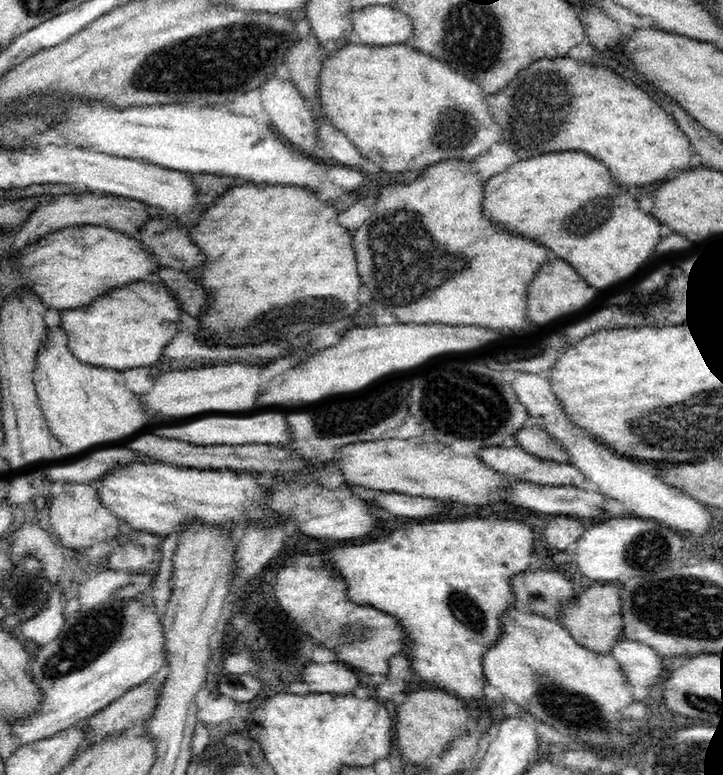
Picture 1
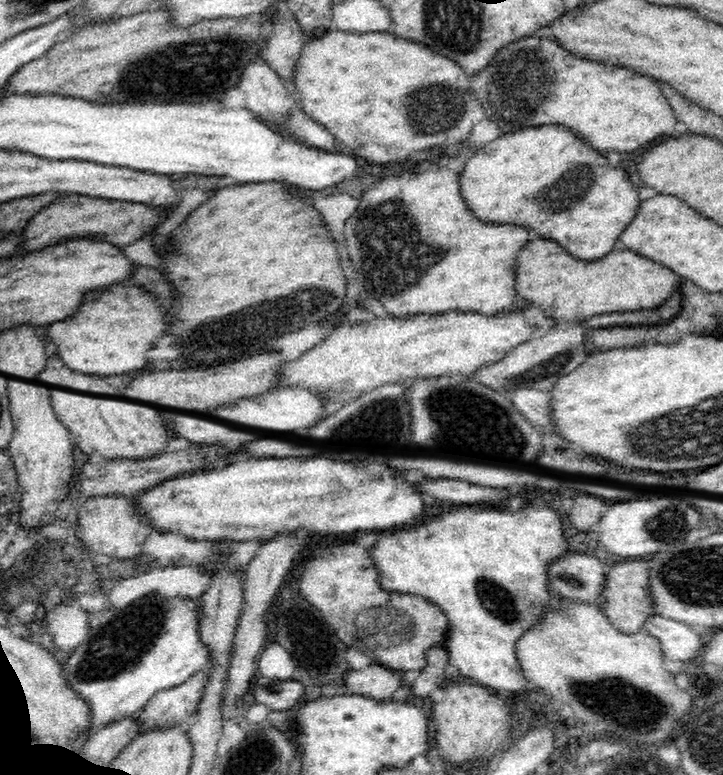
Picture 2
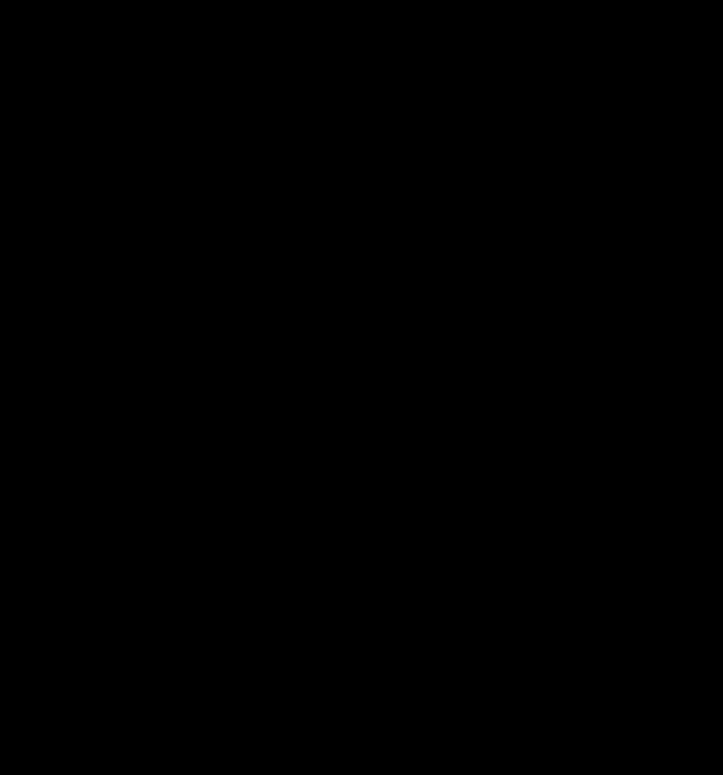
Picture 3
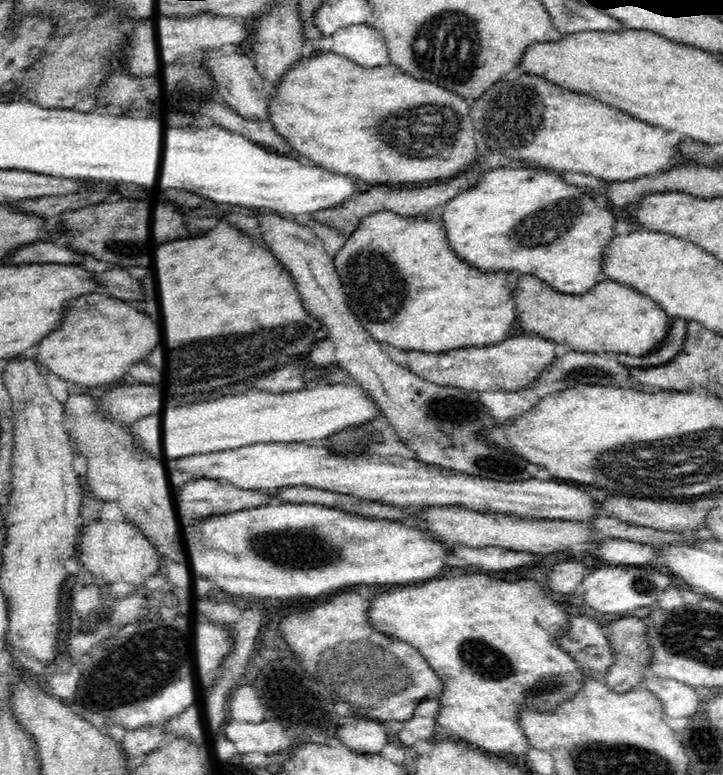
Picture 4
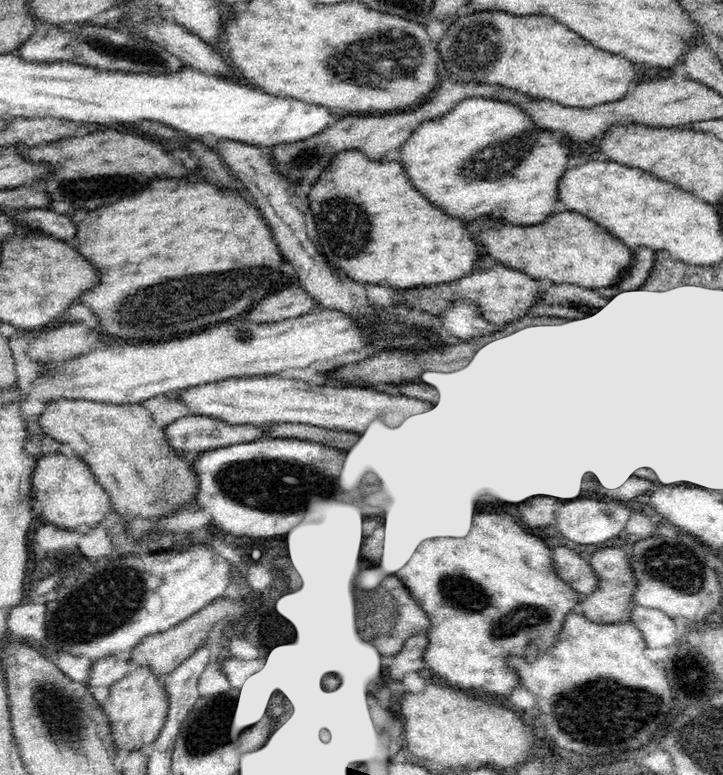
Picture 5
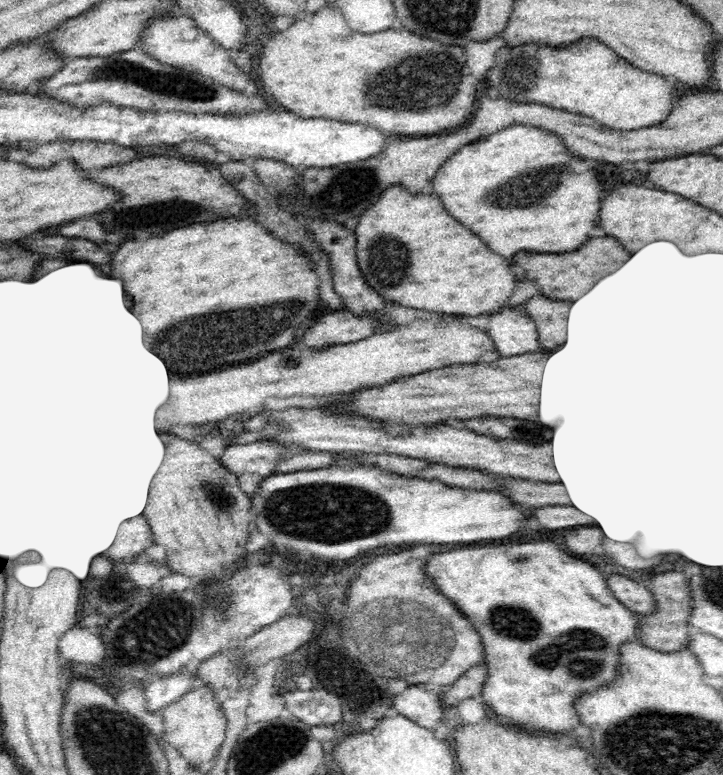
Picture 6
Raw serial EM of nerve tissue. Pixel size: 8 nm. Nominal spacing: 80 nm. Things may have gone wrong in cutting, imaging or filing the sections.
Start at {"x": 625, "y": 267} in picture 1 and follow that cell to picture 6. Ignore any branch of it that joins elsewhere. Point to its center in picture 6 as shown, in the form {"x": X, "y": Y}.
{"x": 520, "y": 190}

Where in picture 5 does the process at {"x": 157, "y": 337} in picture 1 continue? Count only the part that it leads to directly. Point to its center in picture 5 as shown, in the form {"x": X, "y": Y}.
{"x": 33, "y": 286}

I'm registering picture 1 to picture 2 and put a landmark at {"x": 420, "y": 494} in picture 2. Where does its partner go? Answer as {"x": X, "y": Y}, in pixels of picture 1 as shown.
{"x": 400, "y": 511}

